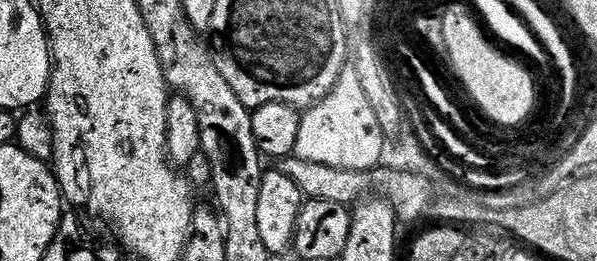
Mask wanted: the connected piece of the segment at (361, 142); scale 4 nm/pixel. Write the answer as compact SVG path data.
M355 74L345 75L326 101L328 104L324 104L324 108L316 108L312 116L305 114L308 128L300 128L296 136L295 155L311 164L363 174L379 162L380 154L386 149L386 139L376 123L375 110L371 108L359 78Z

